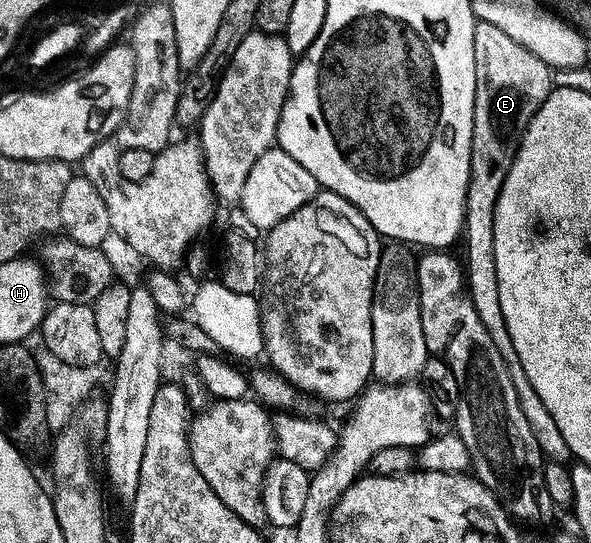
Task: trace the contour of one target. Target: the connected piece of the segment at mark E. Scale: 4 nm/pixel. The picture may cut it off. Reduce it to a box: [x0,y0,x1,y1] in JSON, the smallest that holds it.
[465,23,572,462]

